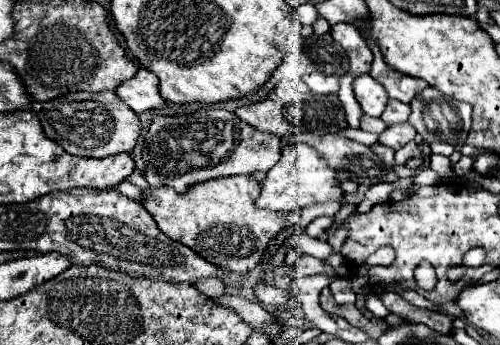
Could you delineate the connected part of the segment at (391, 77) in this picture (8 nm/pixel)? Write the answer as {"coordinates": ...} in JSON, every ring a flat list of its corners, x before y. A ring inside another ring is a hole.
{"coordinates":[[366,35,364,39,366,39,370,51,374,53,374,63,372,63,370,75,374,75,374,79,378,79,378,83,386,89,390,99,410,103,416,97,416,93,420,93,428,83,424,79,416,79,416,77,404,75,400,71,394,71,390,65,384,63,384,57,382,57,376,41,370,35]]}

